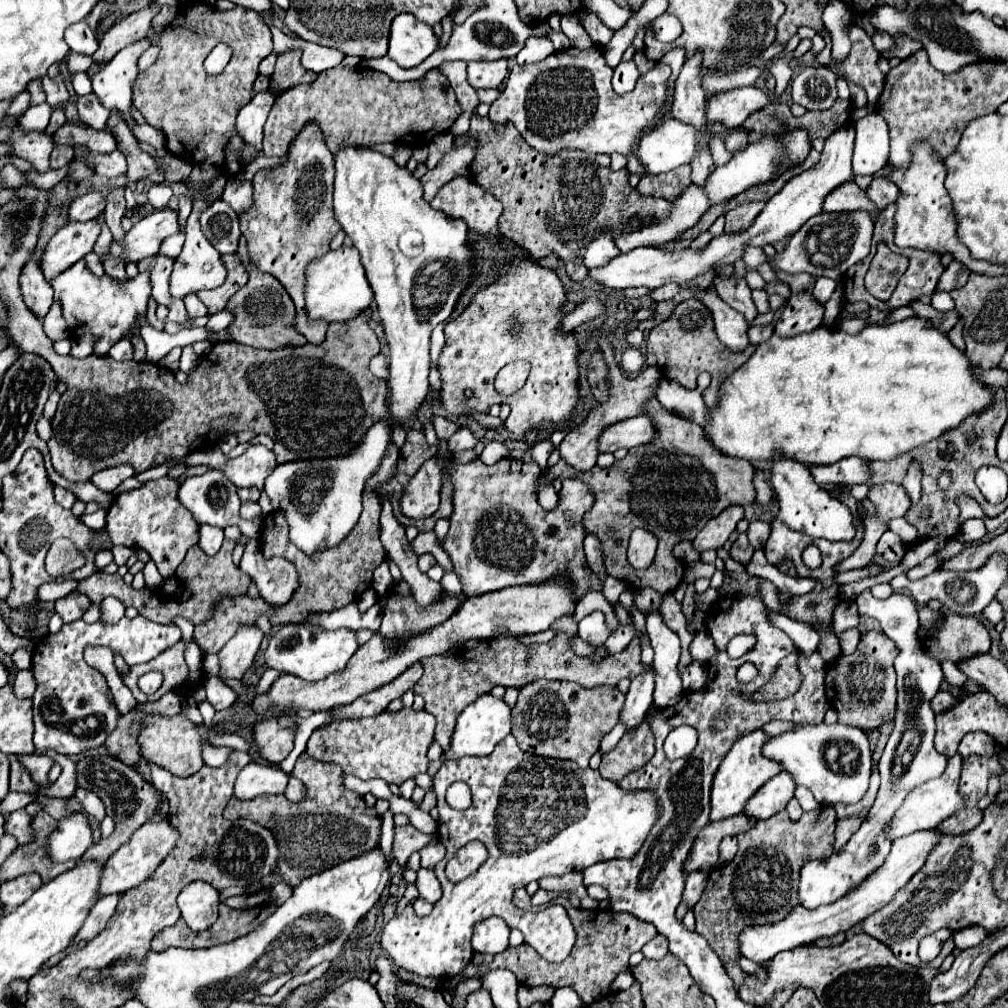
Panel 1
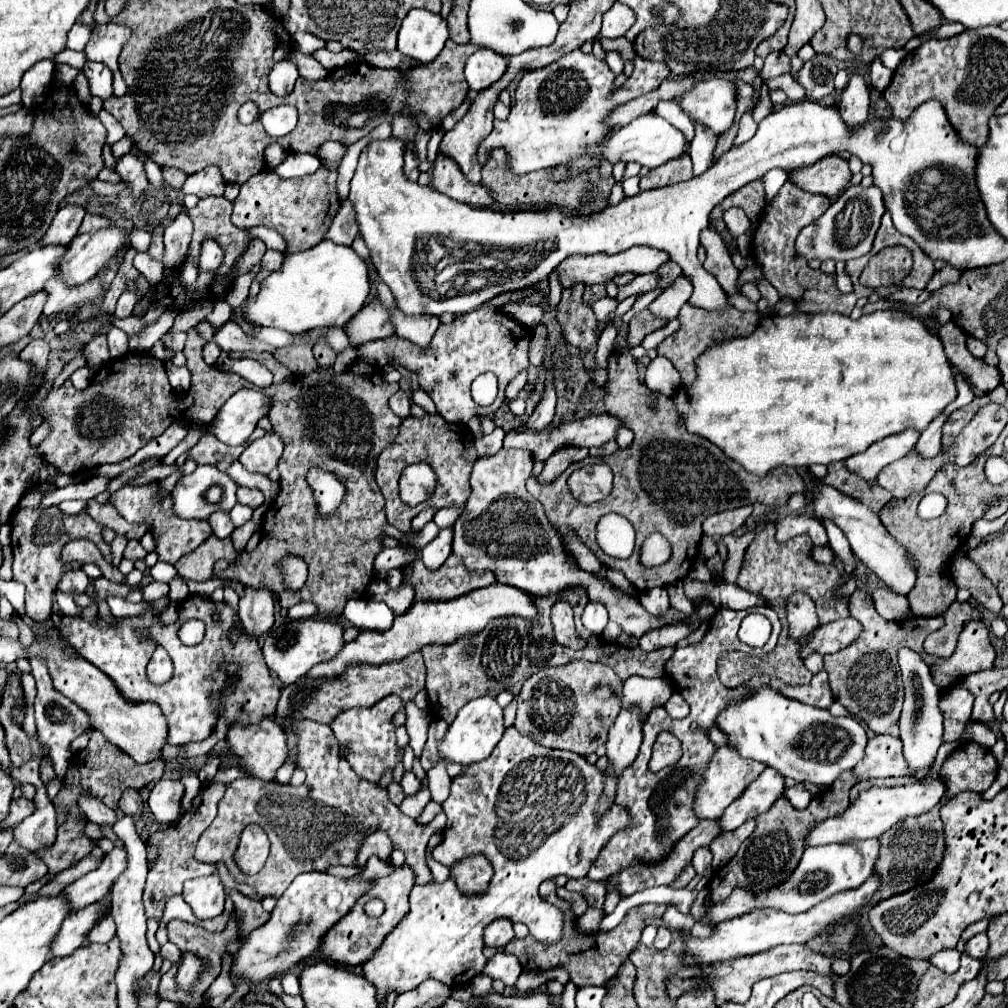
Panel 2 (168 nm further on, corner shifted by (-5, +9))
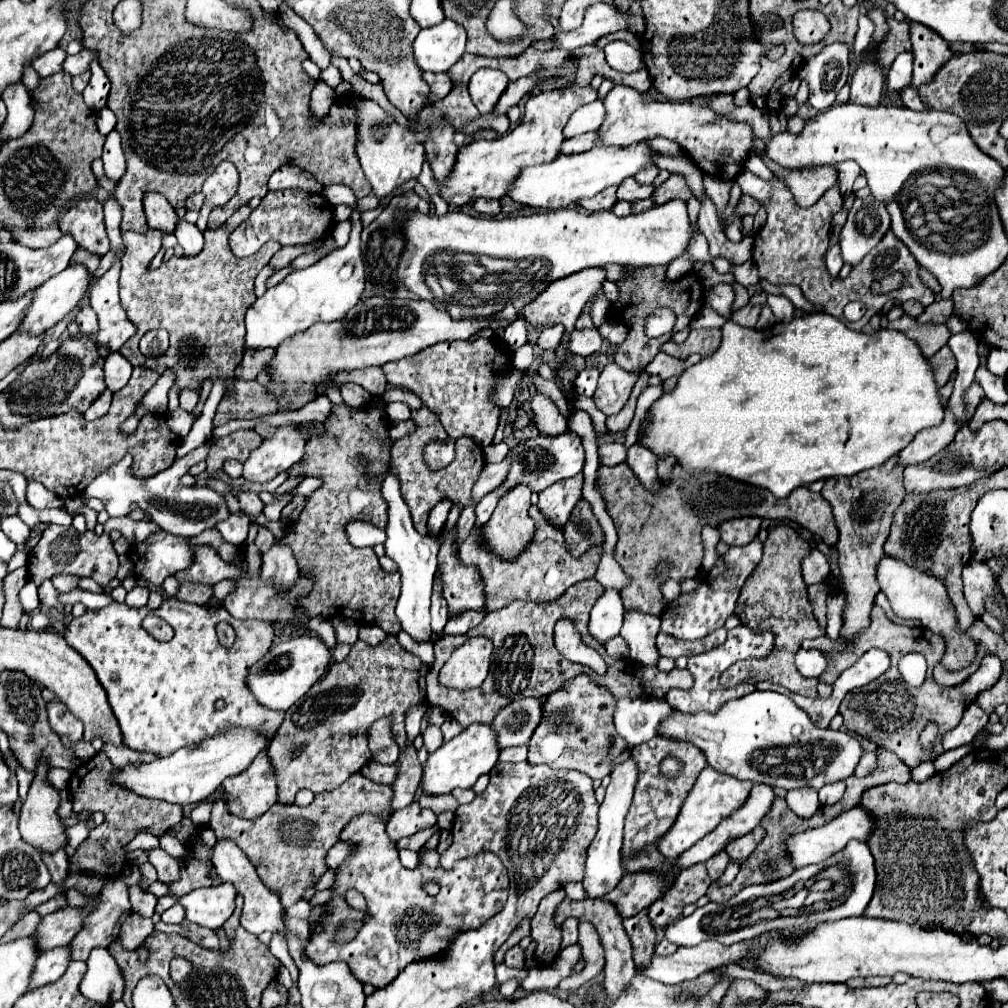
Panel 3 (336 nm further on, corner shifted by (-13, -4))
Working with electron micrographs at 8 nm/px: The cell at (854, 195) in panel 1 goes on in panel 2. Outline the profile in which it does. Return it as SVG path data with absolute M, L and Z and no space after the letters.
M826 156L808 168L792 172L792 182L796 186L814 194L824 194L830 200L848 190L850 180L852 172L848 168L848 162L840 156Z

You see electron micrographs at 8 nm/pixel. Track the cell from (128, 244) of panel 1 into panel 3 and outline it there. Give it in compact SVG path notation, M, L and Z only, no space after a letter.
M70 265L64 271L60 271L58 275L54 275L48 283L44 283L42 287L38 287L32 295L32 303L28 305L28 311L18 327L18 333L30 333L30 335L40 335L46 329L54 327L60 319L64 319L82 299L82 295L88 289L88 271L84 265Z

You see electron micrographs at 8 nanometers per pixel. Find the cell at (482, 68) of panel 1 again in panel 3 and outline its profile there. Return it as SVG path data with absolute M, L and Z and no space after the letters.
M478 69L470 79L470 97L480 113L492 113L500 95L508 85L508 77L496 69Z

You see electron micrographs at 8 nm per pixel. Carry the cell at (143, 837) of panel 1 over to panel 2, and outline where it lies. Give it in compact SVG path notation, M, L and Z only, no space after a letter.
M114 846L114 850L104 856L102 864L96 870L88 872L86 876L78 878L68 888L64 888L72 912L102 900L104 894L108 894L108 890L116 882L116 878L120 878L120 874L126 870L126 864L128 864L126 848Z

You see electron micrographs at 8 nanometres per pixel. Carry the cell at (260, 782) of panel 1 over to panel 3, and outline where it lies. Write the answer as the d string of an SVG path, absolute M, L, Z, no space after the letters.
M200 803L200 805L192 811L192 815L190 815L192 823L198 825L198 827L208 825L208 821L210 821L210 807L212 807L212 803Z

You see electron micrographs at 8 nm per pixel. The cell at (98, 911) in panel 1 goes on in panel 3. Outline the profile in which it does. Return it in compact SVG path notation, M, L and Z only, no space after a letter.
M56 947L56 949L50 949L50 951L42 953L36 959L36 967L32 971L32 979L30 979L28 991L58 981L64 975L66 967L70 965L68 957L70 957L70 949L68 947Z

